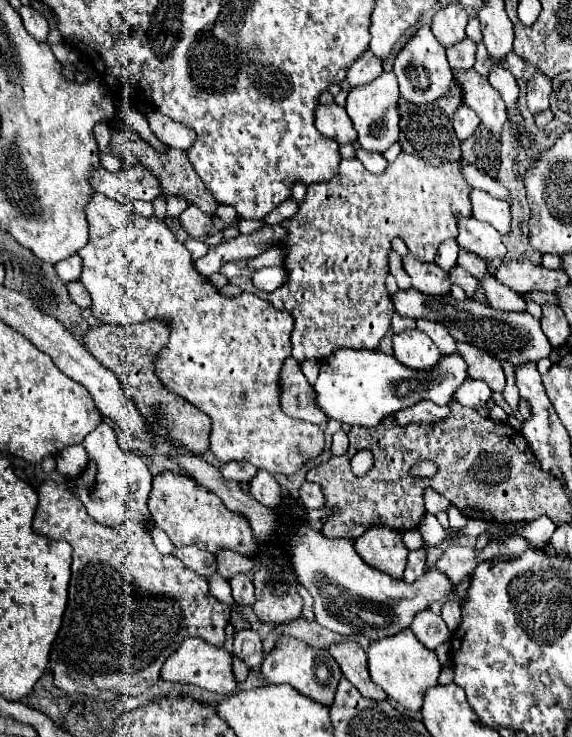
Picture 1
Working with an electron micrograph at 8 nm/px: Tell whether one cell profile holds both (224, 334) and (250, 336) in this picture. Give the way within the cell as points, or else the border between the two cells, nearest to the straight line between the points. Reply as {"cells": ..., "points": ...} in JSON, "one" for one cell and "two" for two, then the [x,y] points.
{"cells":"one","points":[[237,334]]}

